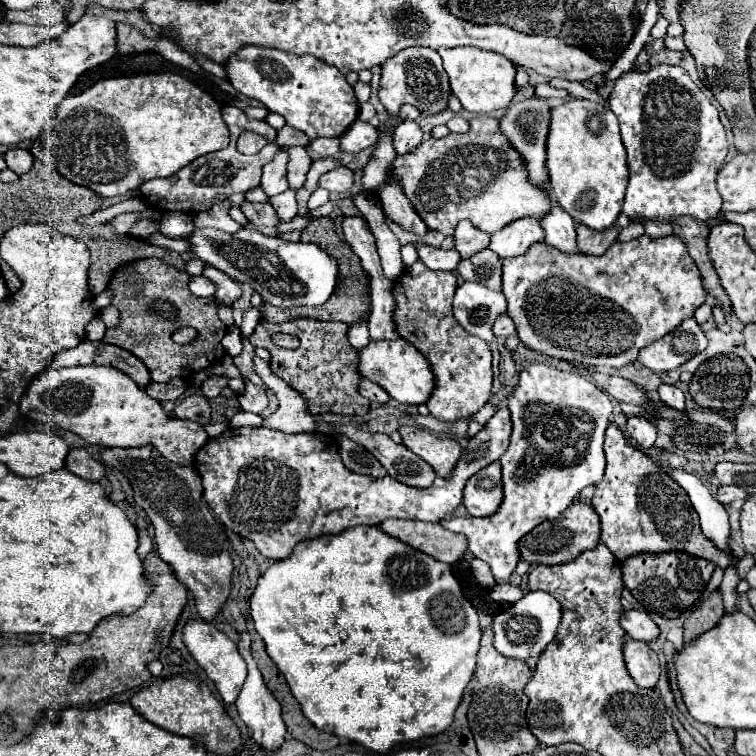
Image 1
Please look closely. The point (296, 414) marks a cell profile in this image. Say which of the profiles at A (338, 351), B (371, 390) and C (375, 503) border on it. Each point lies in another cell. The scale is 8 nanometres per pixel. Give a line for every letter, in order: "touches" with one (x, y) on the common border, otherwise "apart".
A: touches (292, 390)
B: apart
C: touches (287, 432)

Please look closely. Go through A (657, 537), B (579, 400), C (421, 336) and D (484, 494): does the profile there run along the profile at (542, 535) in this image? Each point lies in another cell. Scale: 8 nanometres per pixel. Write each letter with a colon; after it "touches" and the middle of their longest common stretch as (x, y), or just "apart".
A: touches (599, 520)
B: touches (542, 523)
C: apart
D: apart

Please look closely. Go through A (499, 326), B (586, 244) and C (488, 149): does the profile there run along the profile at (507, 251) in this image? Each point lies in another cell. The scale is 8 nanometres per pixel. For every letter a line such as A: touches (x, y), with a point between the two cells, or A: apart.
A: apart
B: apart
C: touches (514, 221)

